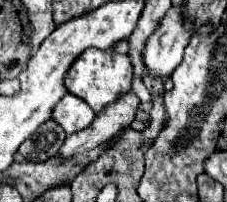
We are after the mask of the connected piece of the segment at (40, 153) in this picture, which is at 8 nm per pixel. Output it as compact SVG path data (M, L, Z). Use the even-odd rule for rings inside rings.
M49 119L27 141L23 141L19 153L29 161L47 161L59 153L65 137L65 131L53 119Z

